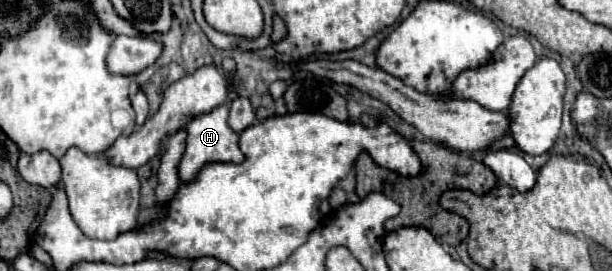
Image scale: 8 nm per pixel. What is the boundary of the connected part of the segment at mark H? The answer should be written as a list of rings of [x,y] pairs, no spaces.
[[[219,105],[219,109],[213,109],[211,113],[203,113],[203,117],[193,117],[187,123],[187,141],[185,141],[185,153],[179,163],[179,179],[181,183],[189,183],[197,177],[199,169],[207,163],[241,163],[245,155],[239,149],[239,135],[227,125],[229,117],[229,105]]]

